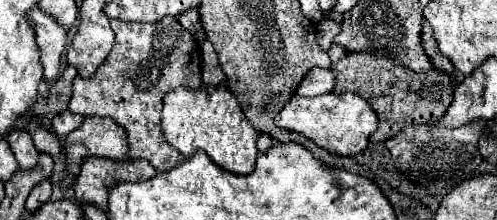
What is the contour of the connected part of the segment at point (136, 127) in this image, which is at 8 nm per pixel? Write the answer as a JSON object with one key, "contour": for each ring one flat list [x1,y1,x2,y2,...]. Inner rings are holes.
{"contour":[[165,16,161,22,121,22,111,20,115,32,115,44,107,60,97,68,91,78,77,76,73,80,73,96,69,110,81,116,107,116,115,120,127,132,129,158,145,158,157,172,167,172,183,156,165,144,161,136,161,108,163,96,177,86,191,90,201,88,201,56,199,44,183,30,173,16]]}

